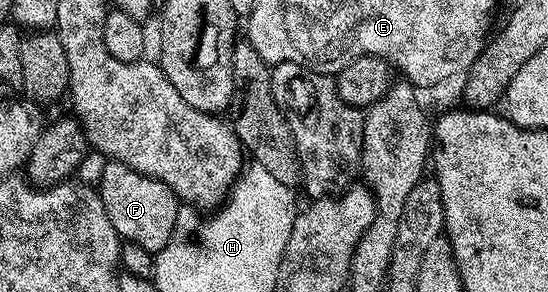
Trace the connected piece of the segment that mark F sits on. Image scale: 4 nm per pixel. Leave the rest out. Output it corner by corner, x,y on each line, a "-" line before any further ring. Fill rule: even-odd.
107,160
99,172
97,191
104,204
105,214
120,241
142,246
152,254
159,252
173,238
181,201
165,182
149,178
116,160

